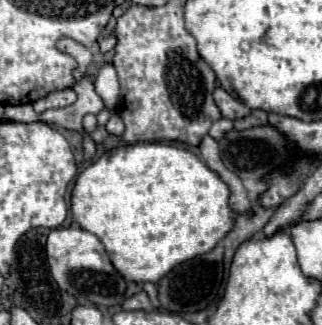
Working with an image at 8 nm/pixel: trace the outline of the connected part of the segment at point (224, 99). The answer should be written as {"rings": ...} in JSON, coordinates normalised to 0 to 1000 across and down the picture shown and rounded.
{"rings":[[[674,268],[661,298],[668,298],[668,317],[674,317],[674,329],[680,329],[680,342],[686,342],[686,354],[699,366],[730,372],[730,366],[755,366],[755,360],[767,360],[780,348],[780,335],[761,317],[717,298],[693,268]]]}

